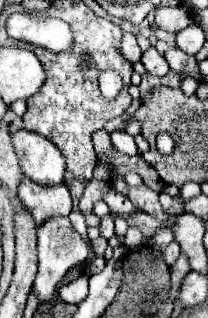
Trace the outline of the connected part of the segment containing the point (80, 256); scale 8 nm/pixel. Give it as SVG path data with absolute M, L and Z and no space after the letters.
M54 216L38 226L38 274L34 280L34 292L40 302L48 302L56 296L56 284L62 282L66 272L80 262L86 262L90 254L88 242L72 228L68 218Z

